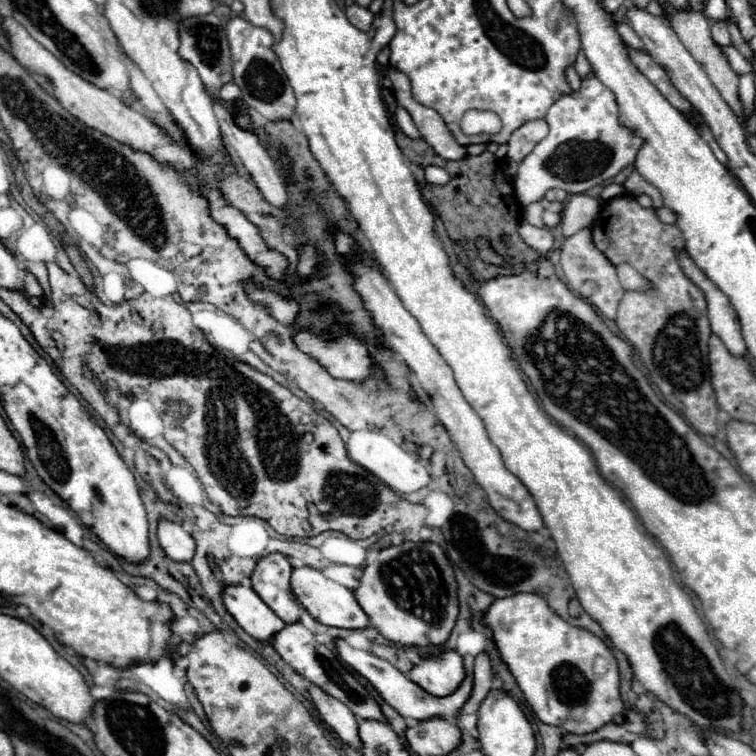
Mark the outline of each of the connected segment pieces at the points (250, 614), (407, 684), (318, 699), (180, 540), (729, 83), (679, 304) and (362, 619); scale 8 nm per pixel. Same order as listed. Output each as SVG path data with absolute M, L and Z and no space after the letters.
M227 587L223 601L227 611L255 641L273 641L273 635L277 635L285 627L285 623L249 587Z
M339 639L337 641L337 651L341 655L341 659L345 663L349 663L357 673L361 673L379 693L381 697L395 709L399 711L407 721L411 723L419 723L419 721L427 721L427 719L433 719L433 717L457 717L463 709L463 705L467 703L467 699L471 697L471 691L473 691L473 655L465 655L465 671L467 671L467 677L465 681L461 683L459 691L447 695L447 699L435 699L433 695L427 695L427 691L423 691L417 683L413 683L411 679L407 679L399 669L395 669L389 661L373 655L373 653L367 653L367 651L361 651L361 649L353 649L351 645L347 645L347 641Z
M309 687L309 693L325 719L325 723L339 735L339 739L353 749L361 749L361 739L359 739L359 729L357 729L357 717L351 713L349 707L345 707L339 699L327 695L319 687Z
M163 521L159 523L159 543L163 551L173 559L173 561L191 561L195 555L195 541L193 537L183 529L181 523L173 521Z
M667 11L667 17L671 19L671 27L675 29L675 33L679 35L681 43L687 47L687 51L703 65L705 73L709 75L711 83L717 87L717 91L721 93L721 97L725 99L725 103L733 109L735 115L743 115L743 107L741 107L741 101L739 101L739 95L737 95L737 85L739 85L739 75L729 67L725 55L721 53L721 49L715 45L715 41L711 39L711 33L709 33L709 23L705 19L703 13L695 13L695 11Z
M621 195L601 209L593 223L593 241L611 263L629 263L643 277L651 279L651 291L625 291L615 319L617 327L639 351L649 379L657 385L665 401L673 405L697 433L715 435L719 407L707 361L711 327L703 291L683 275L675 257L675 251L685 247L681 231L675 225L661 223L655 209L643 209L631 195Z
M301 567L301 569L293 569L291 575L291 585L293 591L299 599L299 603L323 625L329 627L341 627L341 629L367 629L369 627L369 617L367 613L361 609L361 605L355 599L355 593L343 585L339 585L337 581L327 579L321 571L313 569L313 567Z

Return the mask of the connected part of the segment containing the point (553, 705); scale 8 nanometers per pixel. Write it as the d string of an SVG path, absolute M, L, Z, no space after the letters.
M519 593L507 599L495 599L495 603L485 613L485 623L493 631L501 659L509 665L527 703L533 707L535 715L543 723L565 727L565 731L569 733L583 735L597 731L599 727L613 721L613 717L623 711L623 701L619 697L617 661L611 649L593 633L563 621L557 613L549 609L543 597L535 593Z

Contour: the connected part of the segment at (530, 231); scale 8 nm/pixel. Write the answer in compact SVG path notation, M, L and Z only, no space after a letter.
M521 221L519 235L531 249L535 249L541 255L545 255L553 247L553 235L545 227L533 227L527 221Z

